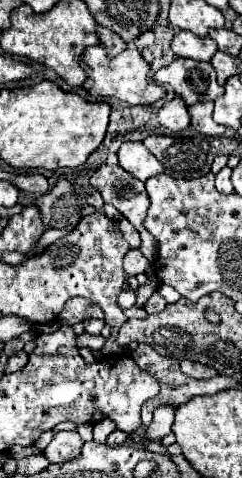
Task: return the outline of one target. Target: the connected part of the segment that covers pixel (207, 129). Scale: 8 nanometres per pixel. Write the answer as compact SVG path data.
M198 101L198 103L194 103L192 107L188 107L190 117L192 117L192 127L194 127L198 133L202 133L202 135L216 137L216 135L222 135L226 127L218 125L218 123L212 119L212 109L214 109L214 103L212 103L212 101Z

